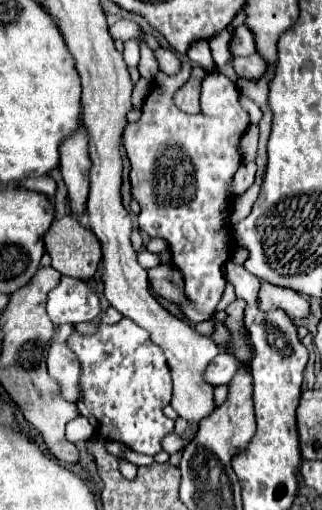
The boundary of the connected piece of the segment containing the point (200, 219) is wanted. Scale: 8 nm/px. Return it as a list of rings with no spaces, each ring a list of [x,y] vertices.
[[[187,60],[181,62],[181,68],[177,74],[169,76],[161,70],[153,78],[153,88],[147,100],[141,106],[141,116],[137,122],[129,122],[129,126],[123,130],[123,146],[127,152],[127,158],[131,162],[131,196],[139,202],[141,214],[139,214],[139,226],[149,236],[159,236],[167,240],[171,248],[171,262],[179,268],[185,280],[185,298],[187,302],[179,304],[185,318],[193,324],[205,322],[215,314],[215,306],[219,304],[223,290],[225,290],[225,276],[223,276],[223,264],[231,258],[231,234],[227,226],[227,214],[229,214],[229,184],[233,180],[233,174],[237,172],[241,164],[241,152],[239,152],[239,140],[249,126],[247,112],[239,106],[239,90],[237,86],[219,70],[211,70],[205,74],[201,84],[201,112],[199,114],[185,114],[181,112],[173,96],[175,92],[189,80],[191,64]]]

